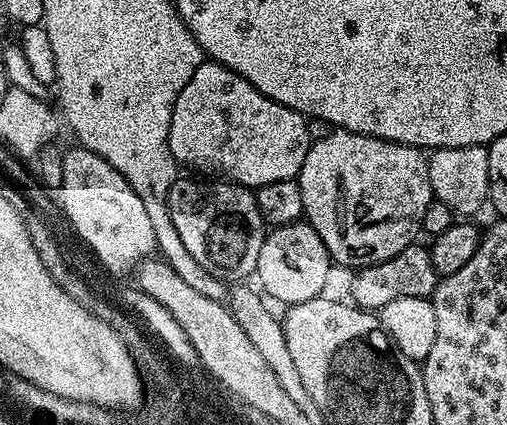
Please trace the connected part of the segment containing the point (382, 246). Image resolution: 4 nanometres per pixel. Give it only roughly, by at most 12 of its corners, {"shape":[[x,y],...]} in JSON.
{"shape":[[330,129],[295,179],[336,265],[414,245],[420,146]]}

